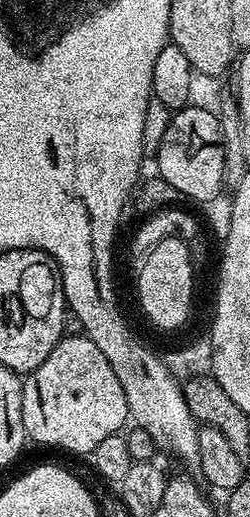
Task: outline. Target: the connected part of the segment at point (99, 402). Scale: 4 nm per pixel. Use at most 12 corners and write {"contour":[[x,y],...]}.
{"contour":[[62,336],[24,378],[25,436],[88,455],[130,420],[107,355]]}

